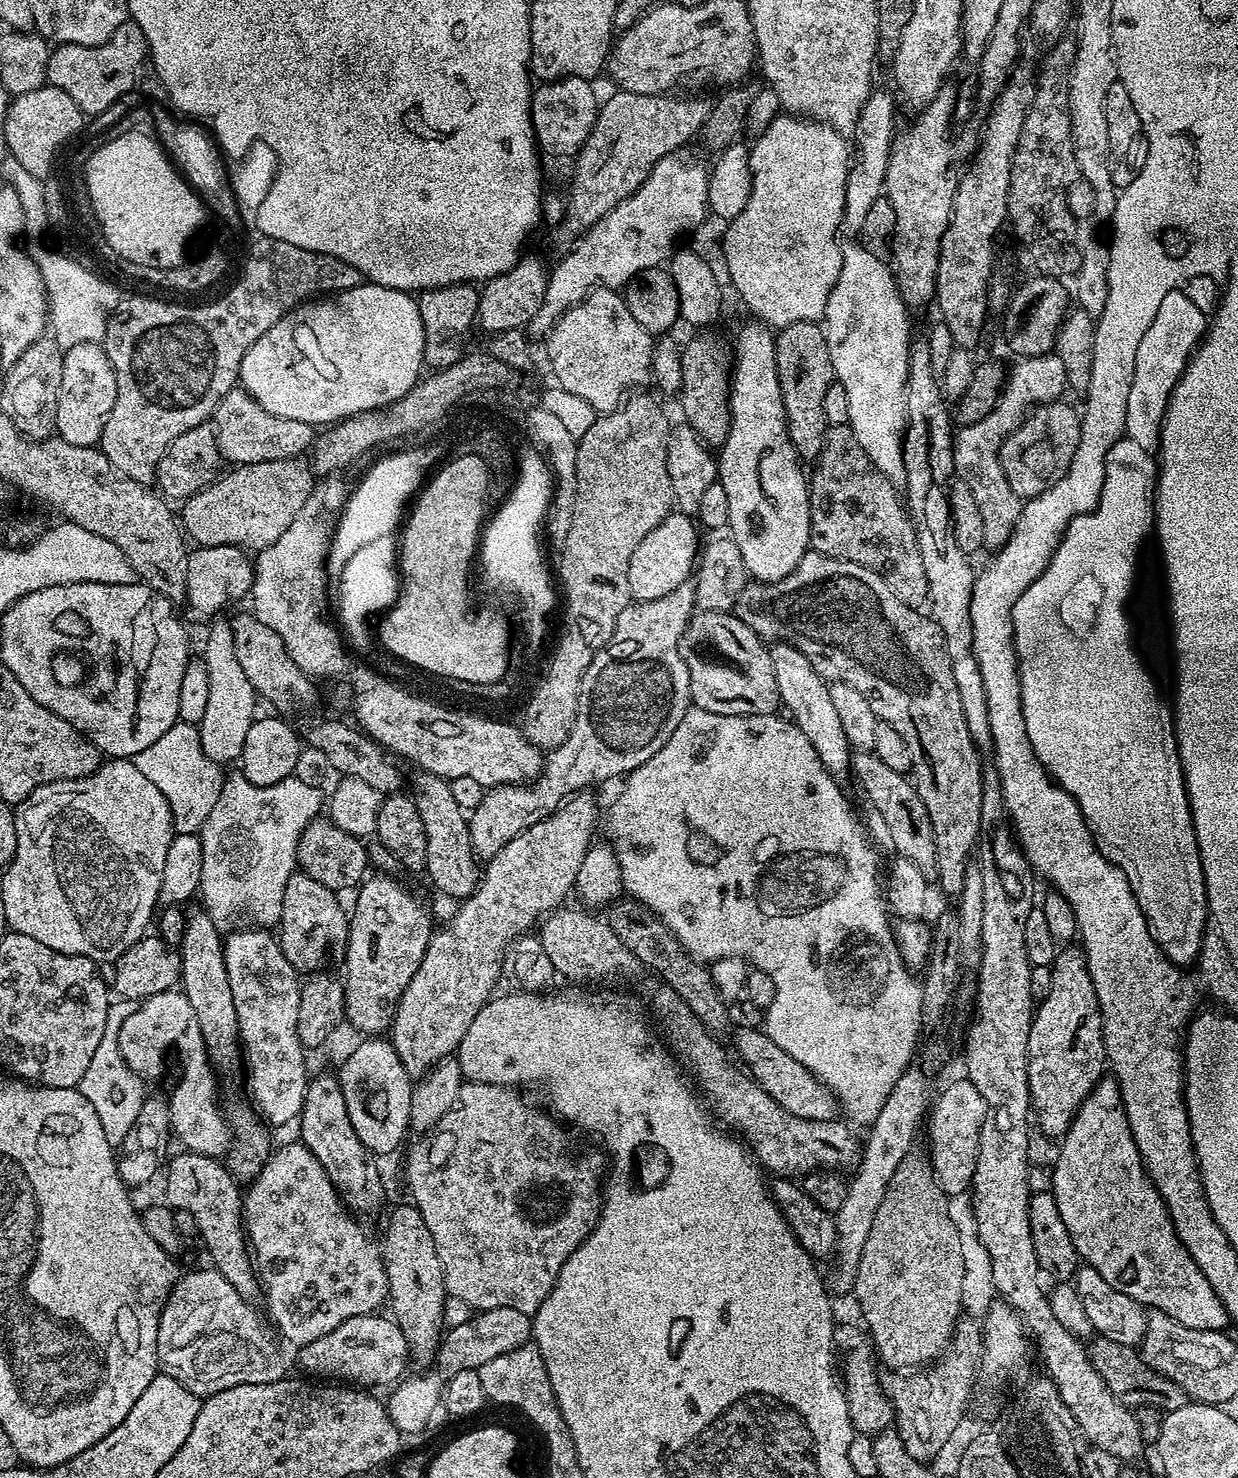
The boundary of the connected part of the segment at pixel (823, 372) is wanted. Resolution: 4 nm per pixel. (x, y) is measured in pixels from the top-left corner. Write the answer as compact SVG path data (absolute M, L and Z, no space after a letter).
M815 320L794 322L779 329L776 338L776 365L778 380L782 386L782 402L788 419L788 433L796 444L797 452L807 454L812 444L807 438L811 432L823 433L826 428L823 399L826 390L834 382L834 366L831 365L830 351L827 350L827 338L823 327Z

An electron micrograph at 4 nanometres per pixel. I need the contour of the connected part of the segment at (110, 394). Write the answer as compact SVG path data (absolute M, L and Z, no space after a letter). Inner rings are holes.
M100 342L75 344L63 349L63 354L62 387L58 390L55 435L70 442L70 446L91 448L99 445L106 418L110 410L114 410L114 398L118 394L114 366Z

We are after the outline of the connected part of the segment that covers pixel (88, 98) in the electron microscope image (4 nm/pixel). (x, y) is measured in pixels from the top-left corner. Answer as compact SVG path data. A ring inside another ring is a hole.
M126 22L114 30L114 34L98 46L58 44L49 51L46 74L48 84L58 90L66 90L80 107L85 117L92 118L107 108L112 108L132 87L140 76L140 67L146 64L148 43L146 34L138 26Z

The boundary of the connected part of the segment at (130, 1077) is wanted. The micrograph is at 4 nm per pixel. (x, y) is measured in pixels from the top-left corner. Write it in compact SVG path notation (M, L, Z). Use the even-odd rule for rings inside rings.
M121 999L117 1003L113 1003L108 1009L104 1037L102 1042L98 1042L98 1051L94 1053L94 1058L86 1069L86 1074L82 1074L82 1082L78 1086L86 1102L90 1102L90 1106L94 1106L98 1114L98 1122L102 1122L102 1131L106 1133L106 1142L114 1146L123 1143L146 1099L145 1081L129 1070L118 1046L120 1027L132 1013L134 1004L128 999Z

